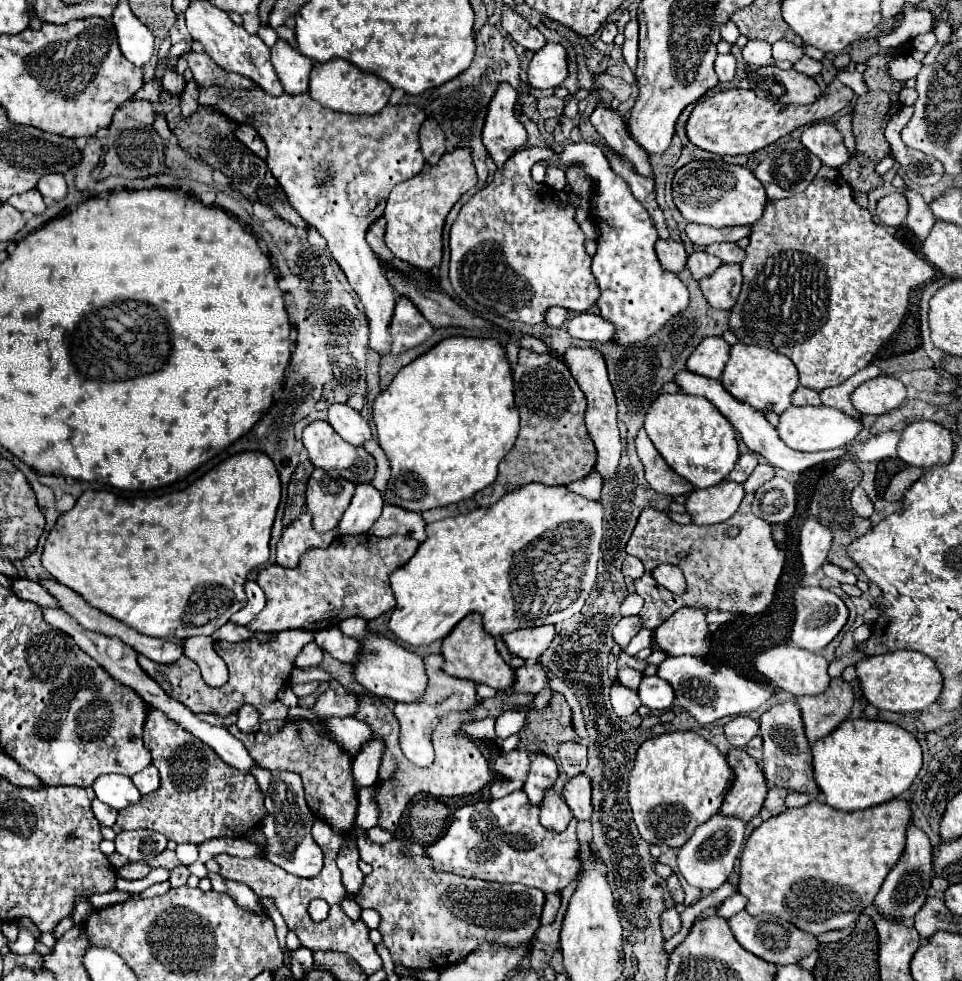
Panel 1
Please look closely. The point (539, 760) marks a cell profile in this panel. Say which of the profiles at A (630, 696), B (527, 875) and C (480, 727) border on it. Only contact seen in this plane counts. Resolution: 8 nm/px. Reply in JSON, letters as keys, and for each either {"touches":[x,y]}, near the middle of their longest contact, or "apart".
{"A":"apart","B":{"touches":[529,800]},"C":"apart"}

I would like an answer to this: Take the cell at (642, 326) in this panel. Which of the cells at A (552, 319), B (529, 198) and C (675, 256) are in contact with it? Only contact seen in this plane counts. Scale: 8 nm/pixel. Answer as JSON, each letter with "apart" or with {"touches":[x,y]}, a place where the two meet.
{"A":"apart","B":{"touches":[595,282]},"C":{"touches":[660,261]}}

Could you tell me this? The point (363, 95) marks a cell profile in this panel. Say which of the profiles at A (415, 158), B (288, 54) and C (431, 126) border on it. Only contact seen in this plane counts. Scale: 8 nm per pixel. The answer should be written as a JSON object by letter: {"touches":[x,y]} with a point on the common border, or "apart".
{"A":{"touches":[344,112]},"B":{"touches":[309,76]},"C":"apart"}

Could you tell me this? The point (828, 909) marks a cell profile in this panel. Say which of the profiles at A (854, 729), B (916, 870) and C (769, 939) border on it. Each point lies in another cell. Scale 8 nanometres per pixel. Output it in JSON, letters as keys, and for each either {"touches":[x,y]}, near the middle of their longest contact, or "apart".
{"A":{"touches":[855,810]},"B":{"touches":[896,863]},"C":{"touches":[783,919]}}

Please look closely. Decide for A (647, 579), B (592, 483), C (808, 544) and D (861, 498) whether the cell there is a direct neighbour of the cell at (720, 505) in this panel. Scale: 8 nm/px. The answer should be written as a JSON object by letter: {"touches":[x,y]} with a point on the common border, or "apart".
{"A":{"touches":[720,522]},"B":"apart","C":"apart","D":"apart"}

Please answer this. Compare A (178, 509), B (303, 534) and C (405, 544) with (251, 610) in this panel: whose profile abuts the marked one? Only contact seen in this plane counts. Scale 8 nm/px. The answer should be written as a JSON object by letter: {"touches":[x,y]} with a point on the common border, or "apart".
{"A":{"touches":[245,597]},"B":"apart","C":{"touches":[265,598]}}

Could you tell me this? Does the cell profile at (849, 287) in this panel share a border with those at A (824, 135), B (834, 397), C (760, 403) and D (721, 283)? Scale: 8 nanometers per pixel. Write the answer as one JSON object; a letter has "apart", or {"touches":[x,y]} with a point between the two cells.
{"A":{"touches":[830,167]},"B":{"touches":[847,378]},"C":{"touches":[779,353]},"D":{"touches":[740,287]}}

